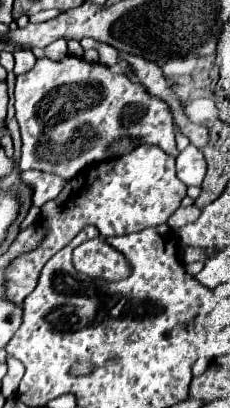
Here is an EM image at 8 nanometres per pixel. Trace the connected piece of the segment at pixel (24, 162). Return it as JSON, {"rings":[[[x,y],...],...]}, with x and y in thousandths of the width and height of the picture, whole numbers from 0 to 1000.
{"rings":[[[287,135],[261,150],[226,150],[209,140],[183,140],[157,150],[157,159],[70,189],[70,292],[87,301],[96,321],[96,385],[87,385],[87,414],[165,414],[191,424],[261,429],[270,439],[322,434],[348,414],[409,395],[452,395],[470,385],[496,385],[461,370],[470,350],[539,336],[539,331],[591,331],[609,336],[617,355],[687,355],[730,380],[774,380],[757,346],[757,301],[748,301],[748,272],[730,257],[661,233],[609,203],[574,199],[548,184],[487,179],[461,159],[374,150],[357,140]]]}

